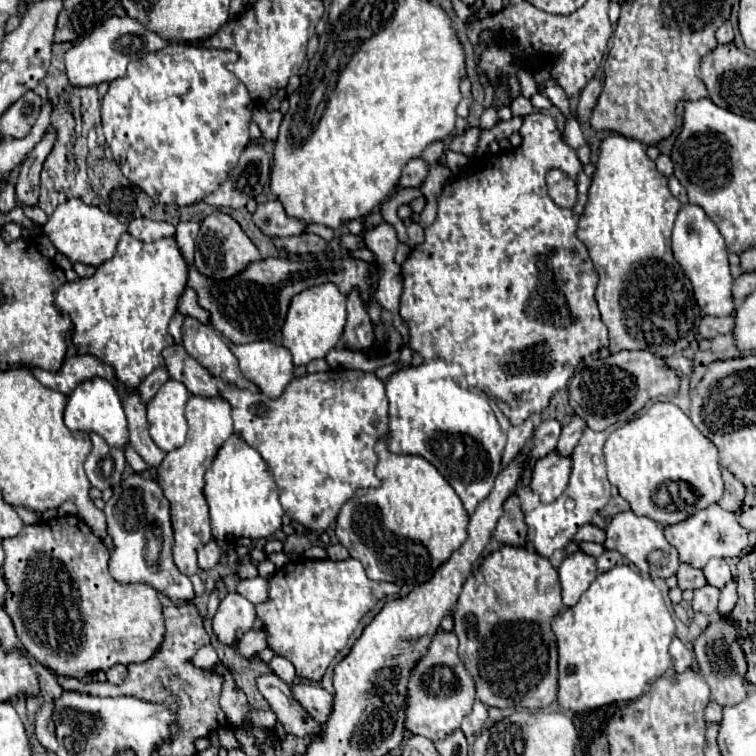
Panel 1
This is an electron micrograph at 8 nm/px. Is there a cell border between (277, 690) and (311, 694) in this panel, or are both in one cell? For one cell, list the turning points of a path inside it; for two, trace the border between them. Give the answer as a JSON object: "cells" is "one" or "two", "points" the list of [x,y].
{"cells":"two","points":[[290,685],[292,695],[301,703],[304,711],[307,711],[308,715],[312,716],[312,719],[320,722],[321,726]]}

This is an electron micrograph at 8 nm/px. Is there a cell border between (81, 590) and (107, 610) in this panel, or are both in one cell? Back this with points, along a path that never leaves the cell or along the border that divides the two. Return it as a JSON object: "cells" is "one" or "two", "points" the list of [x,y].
{"cells":"one","points":[[95,599]]}

